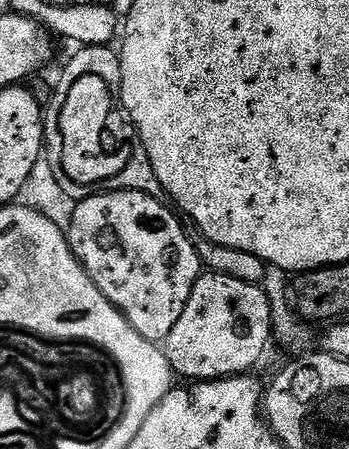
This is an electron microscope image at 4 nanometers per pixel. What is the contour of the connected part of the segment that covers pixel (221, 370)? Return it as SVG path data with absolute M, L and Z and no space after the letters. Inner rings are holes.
M204 272L194 284L178 324L164 338L162 349L173 371L188 378L184 380L231 378L247 375L272 337L270 300L257 283Z

